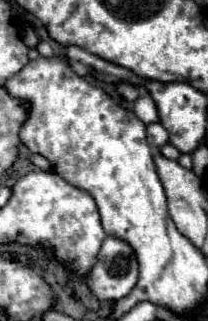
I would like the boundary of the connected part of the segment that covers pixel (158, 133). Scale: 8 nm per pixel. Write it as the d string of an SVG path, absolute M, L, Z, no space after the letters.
M158 121L156 123L148 123L146 131L148 131L148 141L150 141L152 149L158 149L160 145L168 143L168 131Z

